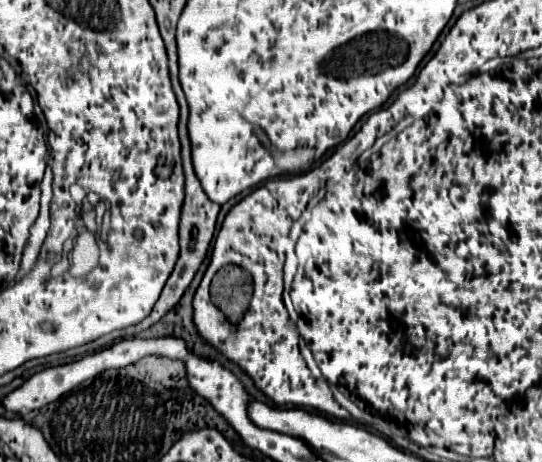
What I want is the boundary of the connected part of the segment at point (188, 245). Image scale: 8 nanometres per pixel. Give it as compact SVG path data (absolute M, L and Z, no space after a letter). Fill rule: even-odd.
M174 40L174 50L170 50L170 48L166 46L166 52L168 52L168 66L170 66L172 90L174 90L174 94L176 94L176 98L178 98L178 104L180 104L180 110L182 110L182 118L180 118L180 122L178 122L178 134L180 134L180 142L182 142L182 166L184 166L184 176L186 176L186 188L184 188L184 190L186 190L186 198L184 198L182 216L180 216L180 258L178 258L178 262L176 262L176 266L174 266L174 270L172 270L172 274L170 274L170 278L168 278L168 282L166 282L166 286L164 286L164 290L162 290L162 294L160 294L160 298L158 298L158 302L156 302L156 306L154 306L154 310L152 310L150 316L144 318L138 326L128 326L128 328L124 328L124 330L112 332L112 334L108 334L108 336L102 336L102 338L98 338L98 340L94 340L94 342L90 342L90 344L86 344L86 346L72 348L72 350L68 350L68 352L60 352L60 354L52 354L52 356L46 356L46 358L28 362L28 364L24 364L24 370L26 370L26 368L32 368L32 366L60 364L60 362L66 362L66 360L74 360L74 358L80 358L80 356L88 356L88 354L100 350L102 346L110 344L110 342L116 340L116 338L136 336L138 332L150 328L152 324L156 324L162 316L166 316L166 314L178 304L178 300L182 298L184 290L186 290L188 284L192 282L196 270L200 268L200 264L202 264L202 260L204 260L204 256L206 256L206 252L208 252L210 240L212 240L212 236L214 236L216 216L218 216L220 206L214 204L214 202L210 202L210 200L206 198L206 194L204 194L204 190L202 190L202 186L200 186L200 182L198 182L198 178L196 178L196 174L194 174L194 170L192 170L192 160L190 160L190 140L188 140L188 134L186 134L186 112L188 112L188 104L186 104L184 92L182 92L182 88L180 88L180 84L178 84L178 78L176 78L176 76L178 76L178 64L176 64L176 40Z

